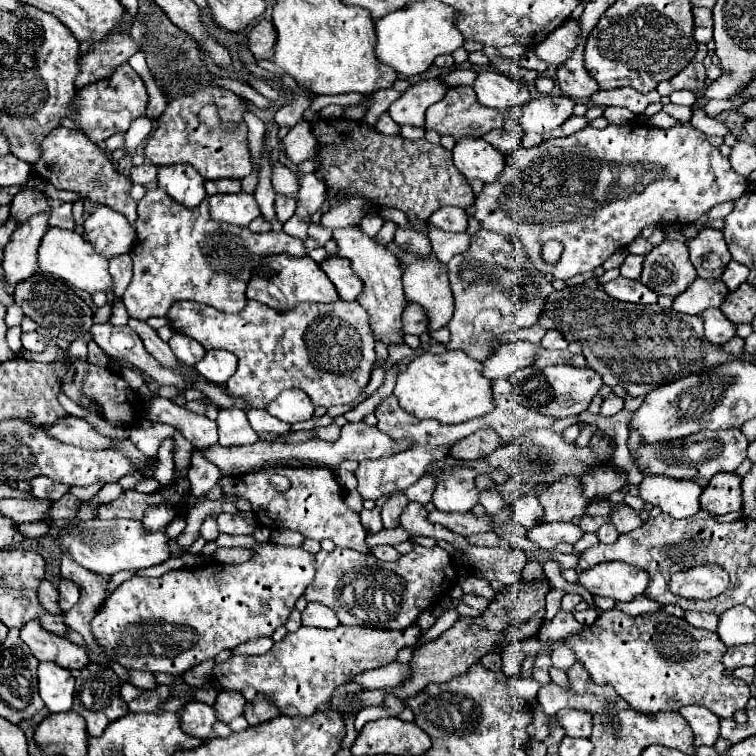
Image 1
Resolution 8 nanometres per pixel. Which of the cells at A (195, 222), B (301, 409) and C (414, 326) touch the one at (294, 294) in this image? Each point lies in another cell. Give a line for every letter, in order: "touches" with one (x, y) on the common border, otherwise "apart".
A: touches (264, 257)
B: apart
C: apart

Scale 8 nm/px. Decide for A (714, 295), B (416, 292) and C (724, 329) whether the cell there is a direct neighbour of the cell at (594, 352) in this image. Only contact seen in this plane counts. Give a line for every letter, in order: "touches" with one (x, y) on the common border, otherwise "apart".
A: touches (685, 313)
B: apart
C: touches (704, 333)

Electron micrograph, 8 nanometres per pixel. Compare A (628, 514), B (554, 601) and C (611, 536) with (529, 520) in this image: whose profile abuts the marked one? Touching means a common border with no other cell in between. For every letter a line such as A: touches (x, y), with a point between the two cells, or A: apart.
A: apart
B: apart
C: apart

